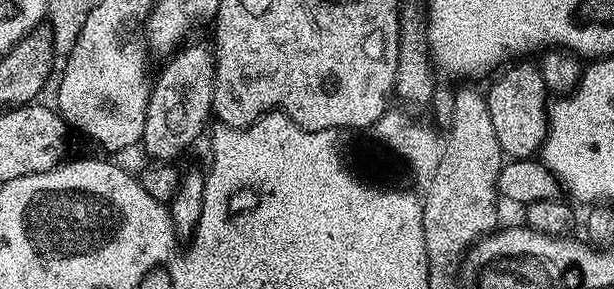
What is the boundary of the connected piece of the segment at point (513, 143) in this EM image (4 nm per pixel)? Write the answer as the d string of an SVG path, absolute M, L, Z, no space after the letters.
M517 61L506 66L501 73L490 85L489 91L484 92L495 128L495 137L499 137L501 150L509 159L536 156L549 136L549 109L541 68L533 61Z

